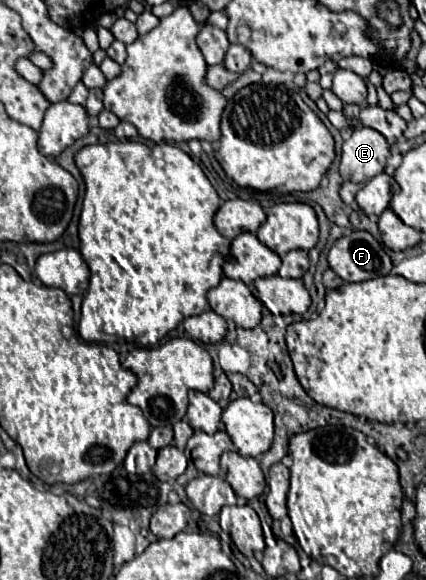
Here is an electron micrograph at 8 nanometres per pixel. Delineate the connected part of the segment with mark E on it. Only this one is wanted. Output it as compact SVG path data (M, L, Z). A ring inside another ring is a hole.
M359 127L343 143L339 173L343 181L367 183L385 169L387 157L389 145L383 139L383 135L379 135L379 131L375 129Z

